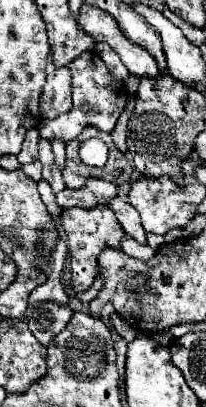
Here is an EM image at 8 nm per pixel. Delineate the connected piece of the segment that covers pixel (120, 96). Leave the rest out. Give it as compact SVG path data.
M86 52L72 62L72 106L74 108L66 114L56 116L54 120L46 120L46 124L40 126L40 136L48 140L70 142L76 136L80 136L80 132L86 126L94 126L102 132L112 132L126 106L126 98L128 98L126 88L120 82L114 82L102 58L98 58L96 52Z

